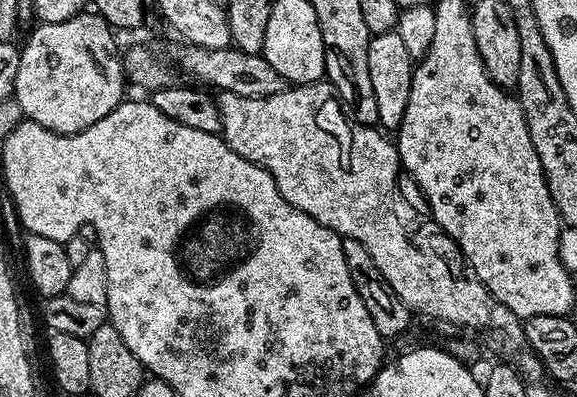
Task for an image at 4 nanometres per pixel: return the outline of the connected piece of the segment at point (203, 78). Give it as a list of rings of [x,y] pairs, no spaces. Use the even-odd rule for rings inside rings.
[[[176,42],[168,46],[169,59],[166,55],[159,54],[158,51],[151,50],[148,46],[132,46],[128,51],[125,49],[122,61],[127,81],[137,82],[145,92],[171,86],[174,82],[172,62],[176,62],[177,68],[188,77],[185,79],[216,92],[243,98],[265,98],[266,96],[278,96],[282,91],[289,89],[290,83],[282,76],[278,76],[278,72],[274,72],[274,67],[265,60],[263,53],[242,52],[233,45],[226,48],[198,48]]]

